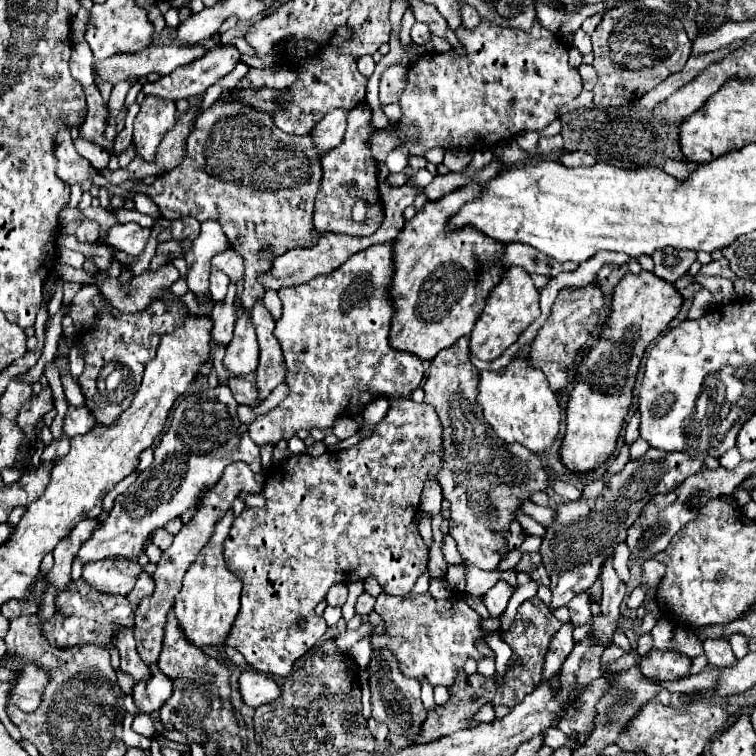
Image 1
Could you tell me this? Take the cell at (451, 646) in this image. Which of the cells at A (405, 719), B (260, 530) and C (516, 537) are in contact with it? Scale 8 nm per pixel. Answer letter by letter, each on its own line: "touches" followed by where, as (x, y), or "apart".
A: touches (398, 662)
B: touches (392, 594)
C: apart

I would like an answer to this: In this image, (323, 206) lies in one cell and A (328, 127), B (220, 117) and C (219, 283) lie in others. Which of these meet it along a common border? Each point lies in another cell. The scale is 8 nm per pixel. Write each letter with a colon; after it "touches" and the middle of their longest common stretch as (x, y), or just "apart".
A: touches (343, 136)
B: touches (315, 196)
C: apart

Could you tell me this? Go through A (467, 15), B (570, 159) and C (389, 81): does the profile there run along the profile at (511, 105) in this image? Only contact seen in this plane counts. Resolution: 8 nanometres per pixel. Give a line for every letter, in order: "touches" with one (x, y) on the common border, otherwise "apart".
A: touches (471, 29)
B: apart
C: touches (405, 84)

